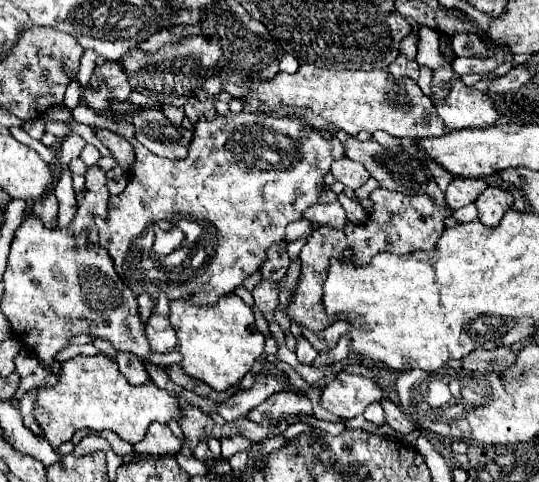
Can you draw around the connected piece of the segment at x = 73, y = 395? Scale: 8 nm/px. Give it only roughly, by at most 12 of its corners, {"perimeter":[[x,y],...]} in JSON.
{"perimeter":[[106,354],[66,360],[38,388],[52,448],[112,430],[136,444],[152,422],[182,420],[174,394],[132,386]]}

